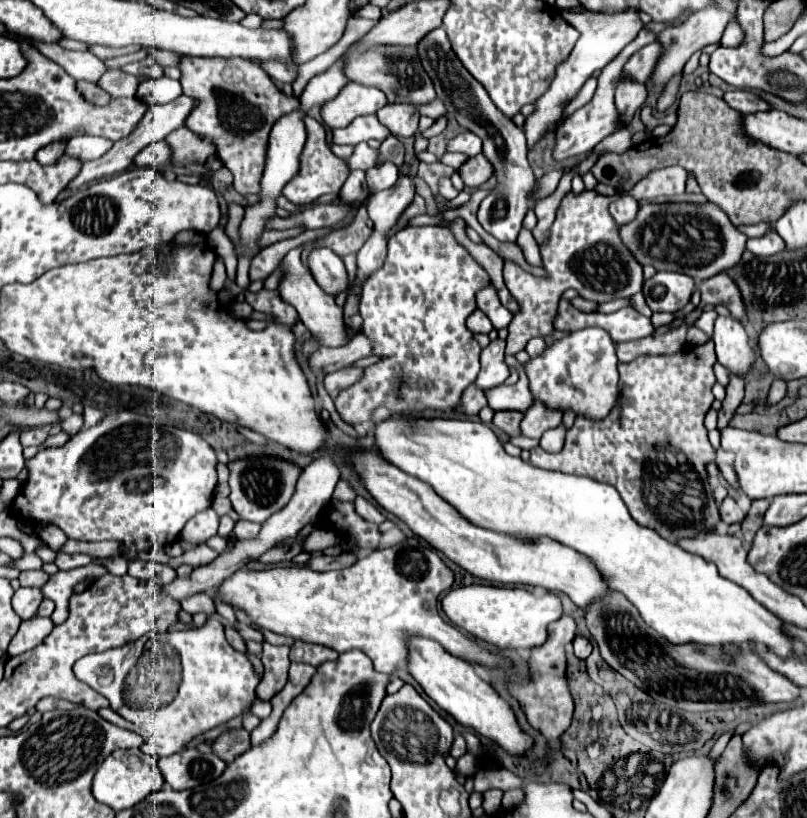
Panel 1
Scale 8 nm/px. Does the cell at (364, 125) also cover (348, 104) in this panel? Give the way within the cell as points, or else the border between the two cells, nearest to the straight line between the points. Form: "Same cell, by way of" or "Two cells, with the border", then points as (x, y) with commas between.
Two cells, with the border (333, 129), (348, 126), (355, 118), (358, 118), (359, 116), (364, 116), (367, 114), (376, 114)

